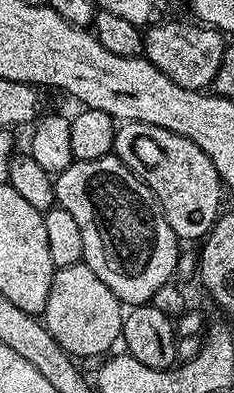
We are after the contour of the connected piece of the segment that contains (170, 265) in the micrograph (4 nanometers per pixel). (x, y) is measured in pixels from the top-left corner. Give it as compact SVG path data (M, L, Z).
M115 155L74 161L56 174L53 196L60 208L71 211L79 232L83 235L83 264L91 267L107 287L126 306L144 305L165 284L174 280L179 256L179 239L171 231L157 197Z

